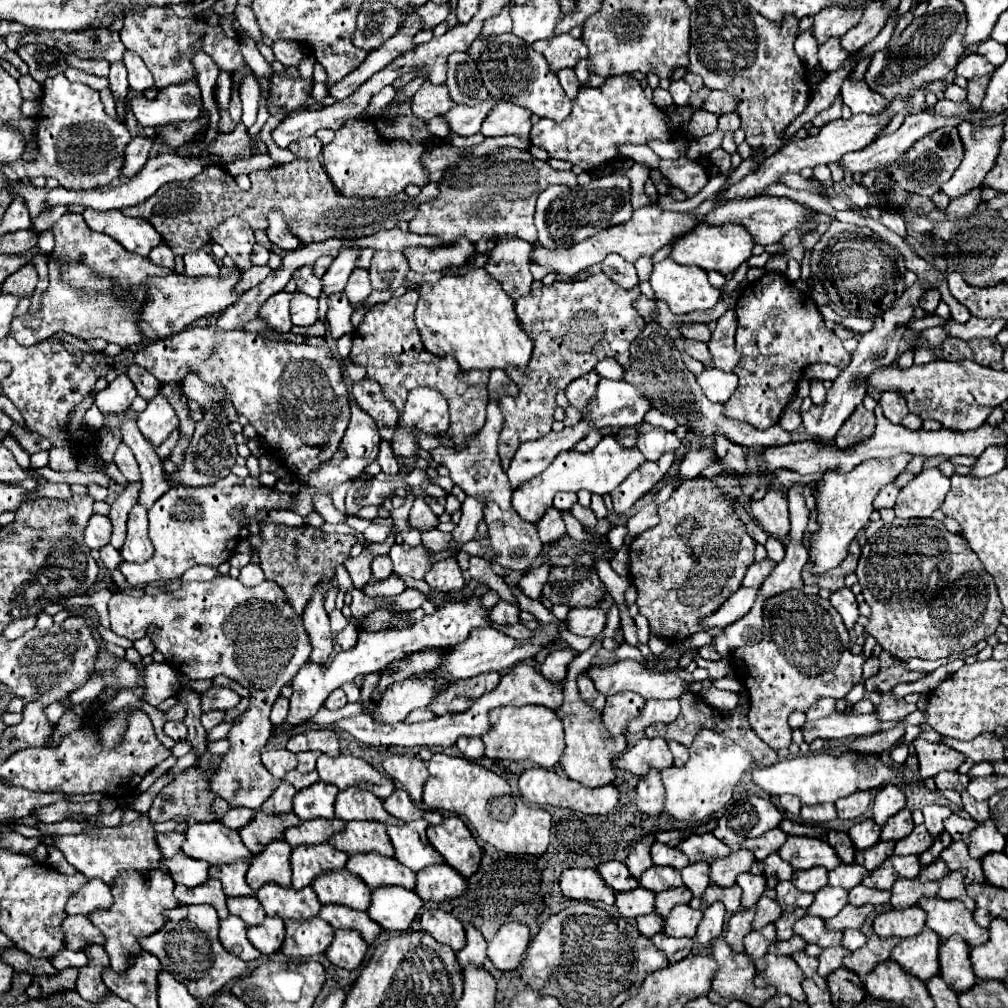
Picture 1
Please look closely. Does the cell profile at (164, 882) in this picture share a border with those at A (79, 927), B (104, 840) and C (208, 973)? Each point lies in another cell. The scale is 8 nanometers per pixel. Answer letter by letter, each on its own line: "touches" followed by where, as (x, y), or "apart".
A: touches (97, 928)
B: touches (137, 874)
C: touches (155, 931)

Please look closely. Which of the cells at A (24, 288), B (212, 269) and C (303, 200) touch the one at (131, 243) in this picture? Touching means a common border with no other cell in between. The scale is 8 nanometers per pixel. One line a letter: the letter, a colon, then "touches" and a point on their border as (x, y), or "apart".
A: apart
B: apart
C: touches (146, 221)

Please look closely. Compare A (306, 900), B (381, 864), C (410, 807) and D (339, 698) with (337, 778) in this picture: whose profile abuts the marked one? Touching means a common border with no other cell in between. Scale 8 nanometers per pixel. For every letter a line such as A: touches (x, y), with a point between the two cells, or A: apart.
A: apart
B: apart
C: touches (390, 795)
D: apart

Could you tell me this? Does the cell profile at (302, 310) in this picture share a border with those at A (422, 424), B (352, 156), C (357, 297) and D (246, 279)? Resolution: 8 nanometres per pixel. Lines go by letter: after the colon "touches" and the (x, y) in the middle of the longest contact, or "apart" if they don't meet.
A: apart
B: apart
C: apart
D: apart

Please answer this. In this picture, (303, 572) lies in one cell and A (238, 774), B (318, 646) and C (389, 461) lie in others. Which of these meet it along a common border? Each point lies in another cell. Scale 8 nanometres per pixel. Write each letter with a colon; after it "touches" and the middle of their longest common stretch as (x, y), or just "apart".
A: touches (285, 596)
B: touches (310, 598)
C: apart

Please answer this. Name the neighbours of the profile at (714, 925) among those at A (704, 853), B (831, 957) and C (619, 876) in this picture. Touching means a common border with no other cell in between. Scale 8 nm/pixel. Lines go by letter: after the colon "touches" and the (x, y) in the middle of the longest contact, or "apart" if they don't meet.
A: apart
B: apart
C: apart

